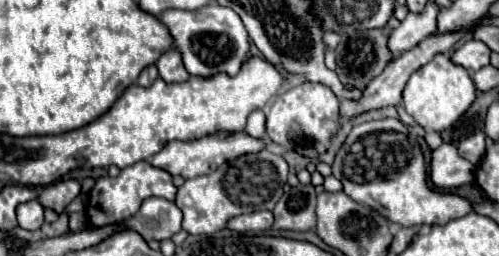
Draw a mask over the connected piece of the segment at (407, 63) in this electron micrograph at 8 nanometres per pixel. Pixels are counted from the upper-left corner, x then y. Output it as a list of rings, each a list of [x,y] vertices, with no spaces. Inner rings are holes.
[[[483,17],[481,19],[475,19],[469,27],[465,27],[465,29],[459,29],[459,31],[455,31],[455,33],[435,33],[435,35],[429,35],[427,39],[423,39],[419,45],[415,45],[413,49],[409,49],[409,51],[405,51],[405,53],[401,53],[401,55],[397,55],[385,69],[383,69],[383,73],[379,75],[379,77],[375,77],[369,85],[367,85],[367,89],[363,91],[363,99],[359,101],[359,103],[355,103],[355,101],[341,101],[341,115],[343,117],[355,117],[355,115],[359,115],[359,113],[363,113],[363,111],[373,111],[373,109],[381,109],[381,107],[389,107],[389,105],[401,105],[401,93],[403,93],[403,87],[405,87],[405,83],[407,83],[407,79],[409,79],[409,75],[413,73],[413,71],[417,71],[419,67],[423,67],[427,61],[431,61],[435,55],[447,55],[449,53],[449,49],[465,35],[465,33],[473,33],[479,25],[481,25],[481,21],[483,21]]]

